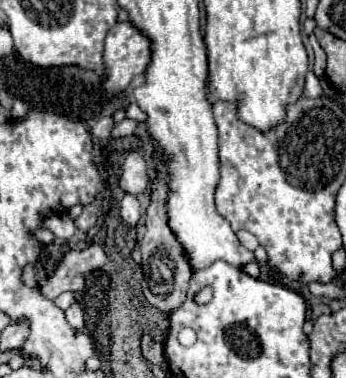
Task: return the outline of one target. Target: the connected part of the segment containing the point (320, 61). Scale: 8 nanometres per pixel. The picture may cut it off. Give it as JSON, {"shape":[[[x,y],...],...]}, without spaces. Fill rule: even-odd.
{"shape":[[[314,34],[309,36],[309,42],[313,48],[315,62],[314,62],[314,74],[318,78],[322,78],[325,76],[325,69],[326,69],[326,54],[322,50],[319,42],[317,41]]]}

